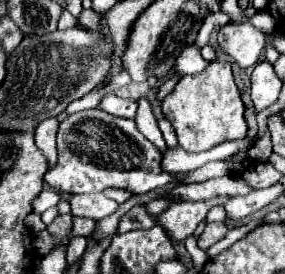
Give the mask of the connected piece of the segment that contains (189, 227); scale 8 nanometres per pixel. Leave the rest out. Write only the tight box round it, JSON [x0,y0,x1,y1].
[156,197,231,242]

